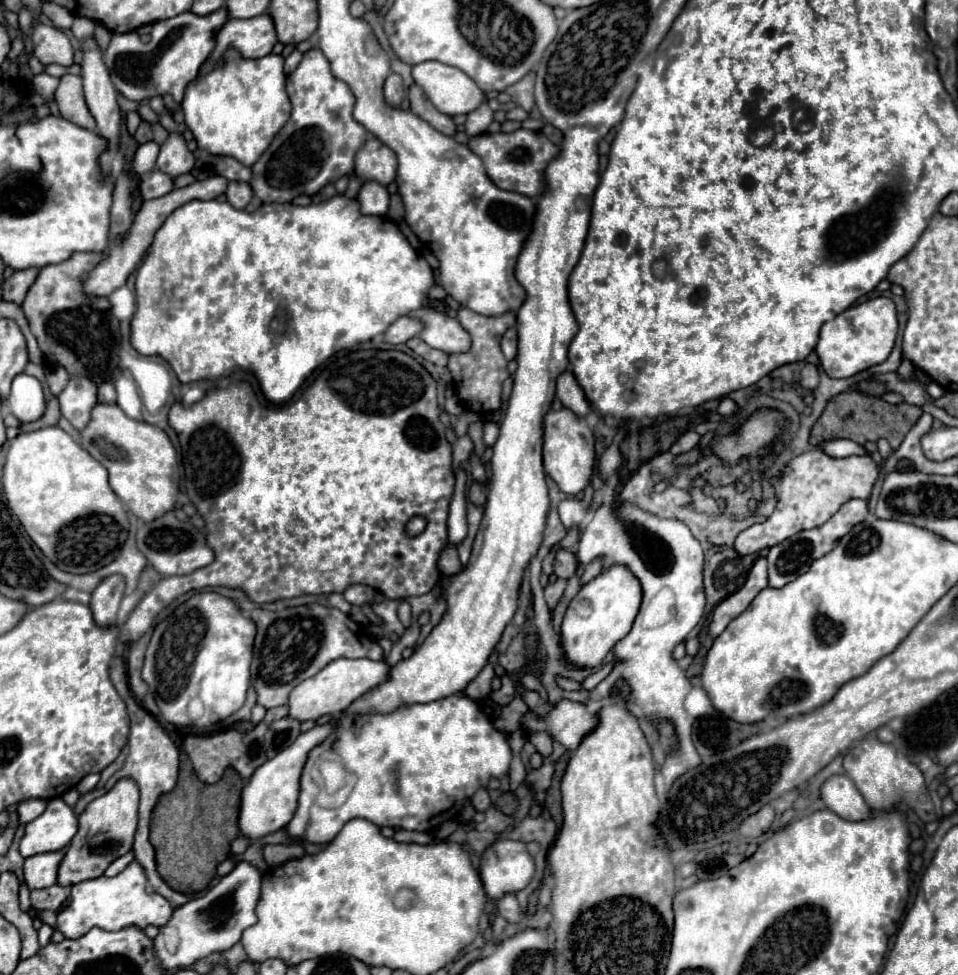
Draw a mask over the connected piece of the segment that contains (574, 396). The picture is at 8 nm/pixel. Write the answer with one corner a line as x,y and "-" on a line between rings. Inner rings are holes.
563,371
557,377
557,397
561,399
563,407
573,409
579,417
585,417
585,415
591,413
591,405
585,399
585,393
579,387
579,383
575,381
575,377
573,377
571,371

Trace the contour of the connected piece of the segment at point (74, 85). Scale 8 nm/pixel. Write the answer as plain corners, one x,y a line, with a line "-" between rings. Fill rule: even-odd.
67,73
59,79
59,87
55,91
55,101
59,105
61,117
65,117
67,121
71,121
83,129
95,131
95,121
93,121
93,117
85,105
83,81
79,75

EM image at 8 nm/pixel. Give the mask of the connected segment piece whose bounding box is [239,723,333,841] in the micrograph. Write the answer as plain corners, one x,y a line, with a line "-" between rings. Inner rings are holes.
333,723
315,725
307,733
301,733
297,737
297,741
289,749
277,753
273,759
263,763
251,775
249,783
245,785
245,789
241,793
241,811
239,811
239,831
243,833
245,839
249,839
249,841
263,839
263,837
283,829
291,821
291,817
293,817
293,813
297,809
299,777
301,777
301,769
305,765
305,757
307,757
309,749
313,749
315,745
325,741
325,737
331,731
333,731

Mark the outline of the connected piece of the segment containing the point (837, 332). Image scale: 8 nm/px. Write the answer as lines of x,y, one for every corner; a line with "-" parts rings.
877,297
849,307
847,311
839,313
833,321
827,321
821,327
815,353
819,355
819,363
829,377
851,377
859,371
883,363
889,357
897,339
897,327
899,323
895,303
887,297

